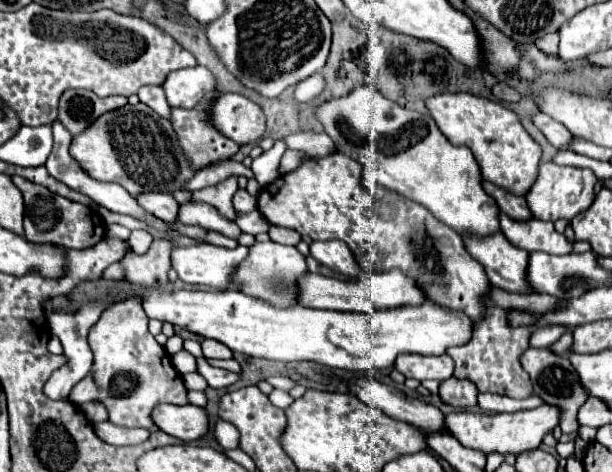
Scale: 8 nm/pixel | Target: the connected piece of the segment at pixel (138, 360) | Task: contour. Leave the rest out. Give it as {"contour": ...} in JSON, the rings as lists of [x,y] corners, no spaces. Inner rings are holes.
{"contour":[[[131,298],[109,306],[99,322],[89,332],[89,348],[93,352],[93,368],[81,384],[71,392],[71,400],[77,404],[97,400],[109,410],[109,420],[119,426],[151,428],[151,412],[157,404],[187,404],[187,388],[181,376],[175,372],[167,352],[159,346],[153,334],[147,330],[149,318],[145,316],[141,302]],[[169,364],[169,374],[163,368]]]}

